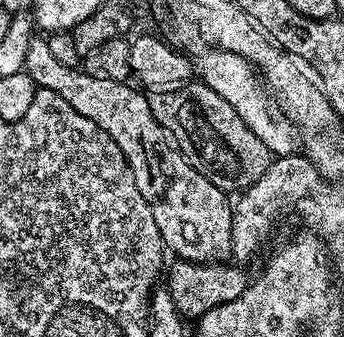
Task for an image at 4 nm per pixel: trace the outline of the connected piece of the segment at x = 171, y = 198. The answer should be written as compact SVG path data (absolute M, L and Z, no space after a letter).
M45 38L30 44L24 71L28 72L38 88L51 90L59 94L59 98L71 102L74 110L79 110L83 118L91 118L91 122L98 124L109 135L111 142L115 142L115 146L123 150L123 156L131 166L131 174L135 174L135 186L139 186L139 194L147 198L147 206L152 208L162 245L168 251L170 249L176 259L195 261L197 264L210 264L226 263L232 257L233 206L228 195L187 162L166 128L153 117L150 97L140 87L123 80L95 78L80 67L65 66L48 50L48 42Z

